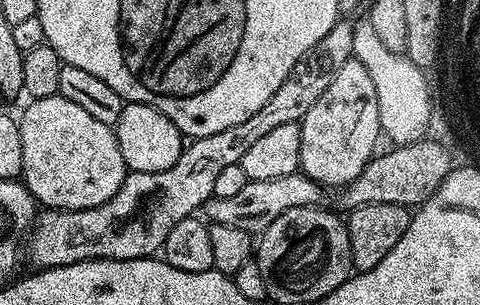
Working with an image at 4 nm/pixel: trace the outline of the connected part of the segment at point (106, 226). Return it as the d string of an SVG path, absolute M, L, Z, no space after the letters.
M353 21L337 22L328 36L324 36L324 40L315 44L314 49L294 65L284 84L276 90L276 96L272 96L260 112L248 116L244 124L235 124L233 128L224 128L224 132L216 132L216 136L193 139L172 168L164 168L164 172L129 171L124 184L120 184L120 192L96 208L43 209L37 215L28 242L28 262L30 258L34 265L31 267L43 271L97 258L132 260L157 255L166 245L168 232L172 232L180 220L197 215L209 198L214 197L216 180L223 168L228 168L228 164L241 163L244 152L248 152L260 136L272 132L272 128L280 128L280 124L301 123L308 108L312 108L312 104L320 100L324 88L332 84L332 76L336 76L344 60L353 58L354 28Z

